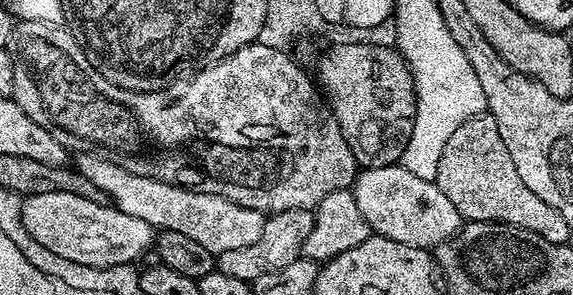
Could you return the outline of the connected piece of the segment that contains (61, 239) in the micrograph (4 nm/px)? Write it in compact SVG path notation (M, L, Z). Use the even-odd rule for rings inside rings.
M52 191L25 198L21 219L36 243L43 244L48 251L65 260L96 269L141 262L145 253L152 249L156 236L154 226L144 223L144 219L124 215L124 211L110 203L68 195L68 191Z

